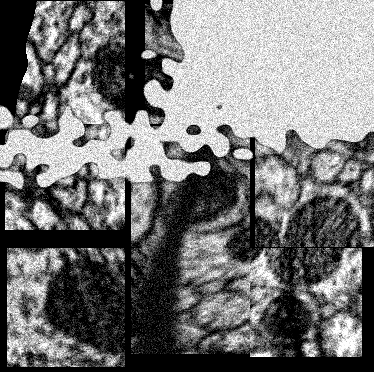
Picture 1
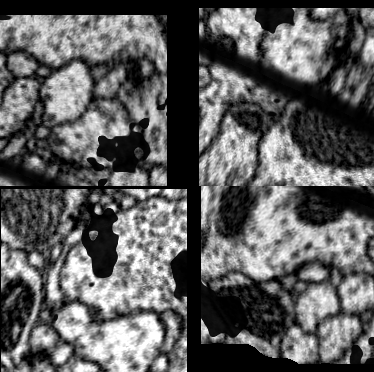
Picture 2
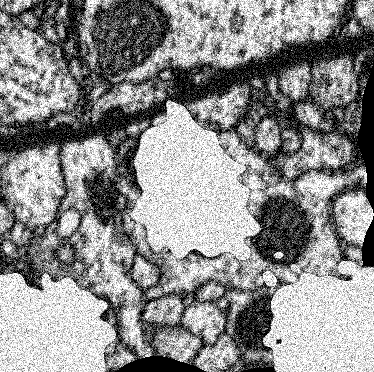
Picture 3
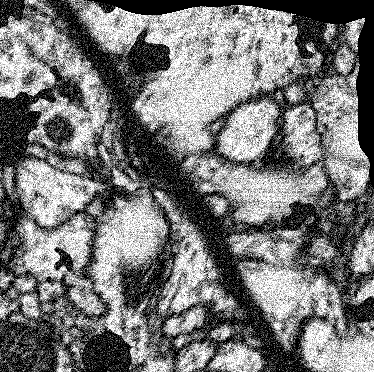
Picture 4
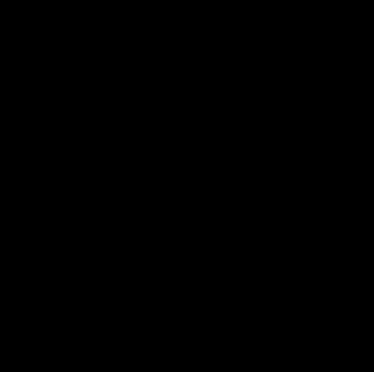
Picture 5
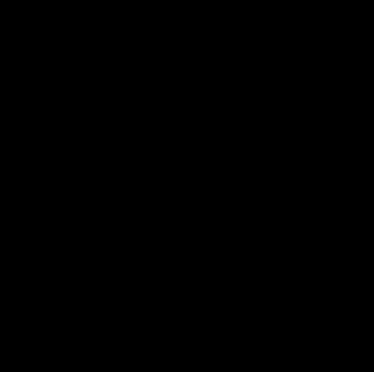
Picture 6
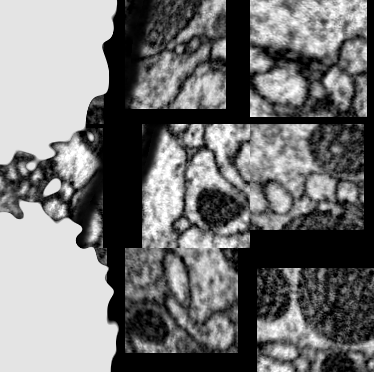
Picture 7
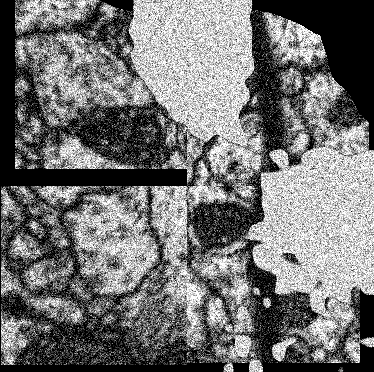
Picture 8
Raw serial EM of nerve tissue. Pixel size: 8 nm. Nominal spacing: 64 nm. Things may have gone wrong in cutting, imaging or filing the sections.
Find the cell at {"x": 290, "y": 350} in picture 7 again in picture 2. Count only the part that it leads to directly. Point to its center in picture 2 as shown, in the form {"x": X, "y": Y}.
{"x": 312, "y": 273}

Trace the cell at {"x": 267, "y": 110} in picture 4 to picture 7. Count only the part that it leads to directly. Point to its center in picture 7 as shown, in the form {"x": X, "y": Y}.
{"x": 282, "y": 88}

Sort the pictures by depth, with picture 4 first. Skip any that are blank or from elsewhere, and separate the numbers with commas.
4, 2, 3, 8, 1, 7

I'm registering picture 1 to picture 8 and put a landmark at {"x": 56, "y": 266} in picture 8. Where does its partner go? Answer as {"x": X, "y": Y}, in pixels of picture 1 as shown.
{"x": 73, "y": 189}

